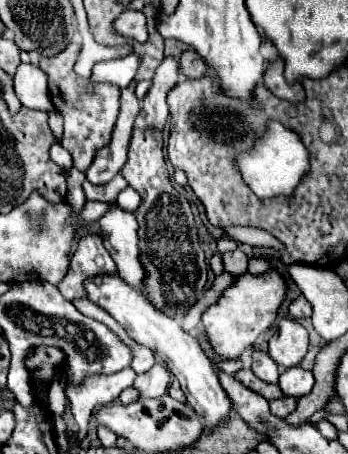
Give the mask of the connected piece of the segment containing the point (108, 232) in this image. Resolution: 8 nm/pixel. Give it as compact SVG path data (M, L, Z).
M112 203L112 209L100 217L104 247L118 265L118 275L136 291L144 293L146 269L140 265L138 247L138 223L134 213L120 209Z

